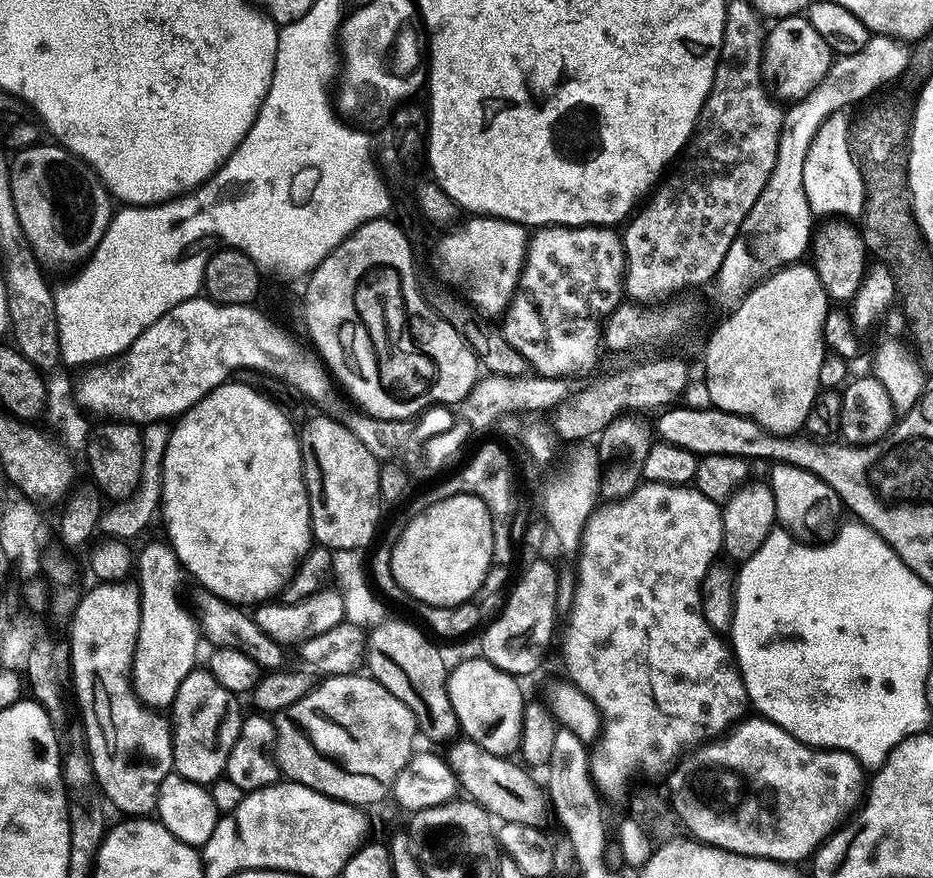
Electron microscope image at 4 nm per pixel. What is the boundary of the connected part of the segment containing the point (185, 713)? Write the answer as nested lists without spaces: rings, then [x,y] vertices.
[[[193,670],[182,678],[182,686],[178,686],[178,694],[170,706],[170,723],[172,725],[172,766],[182,778],[190,778],[190,782],[198,782],[211,786],[226,773],[226,762],[230,758],[230,750],[234,750],[234,742],[238,742],[242,711],[237,693],[226,690],[218,678],[214,678],[207,670]]]

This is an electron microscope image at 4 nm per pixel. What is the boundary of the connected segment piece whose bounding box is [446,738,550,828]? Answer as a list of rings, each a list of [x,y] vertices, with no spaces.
[[[467,738],[453,739],[448,746],[446,759],[450,770],[456,775],[457,785],[463,791],[465,788],[468,791],[465,792],[467,799],[482,805],[489,817],[505,824],[522,822],[526,826],[535,828],[539,828],[545,823],[543,820],[546,814],[549,815],[550,806],[541,785],[540,788],[536,785],[536,780],[528,773],[531,771],[527,767],[521,766],[519,763],[516,765],[515,759],[484,752],[482,746],[478,746]]]

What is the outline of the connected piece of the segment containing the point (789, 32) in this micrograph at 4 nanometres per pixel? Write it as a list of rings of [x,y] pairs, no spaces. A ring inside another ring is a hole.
[[[807,15],[787,16],[784,20],[775,21],[767,29],[766,36],[770,42],[764,45],[764,78],[786,102],[800,101],[810,94],[834,65],[832,48],[826,46],[818,30],[810,26]],[[776,52],[788,60],[776,56]]]

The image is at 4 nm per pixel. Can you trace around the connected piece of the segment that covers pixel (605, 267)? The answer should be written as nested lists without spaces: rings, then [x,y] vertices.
[[[549,226],[535,229],[531,233],[528,242],[528,253],[524,256],[524,269],[520,272],[520,286],[510,305],[510,317],[512,320],[503,321],[504,329],[502,335],[506,342],[510,344],[525,359],[527,367],[531,369],[537,377],[548,377],[550,379],[571,378],[579,372],[584,372],[587,368],[592,368],[596,364],[596,359],[600,356],[602,349],[602,328],[596,325],[600,319],[611,317],[614,309],[619,308],[622,303],[622,275],[624,272],[624,241],[621,233],[612,226],[593,226],[590,228],[562,228],[559,226]]]

